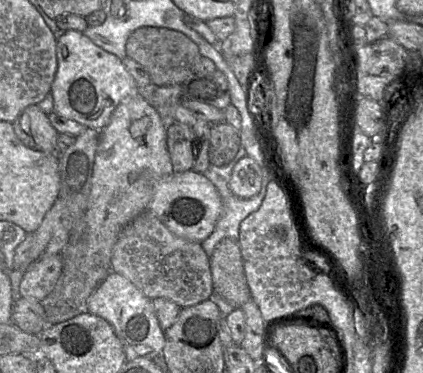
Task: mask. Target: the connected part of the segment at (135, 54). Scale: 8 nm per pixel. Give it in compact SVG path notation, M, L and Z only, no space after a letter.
M143 26L134 30L126 41L126 55L148 72L154 86L183 84L196 72L202 58L197 44L180 31Z

